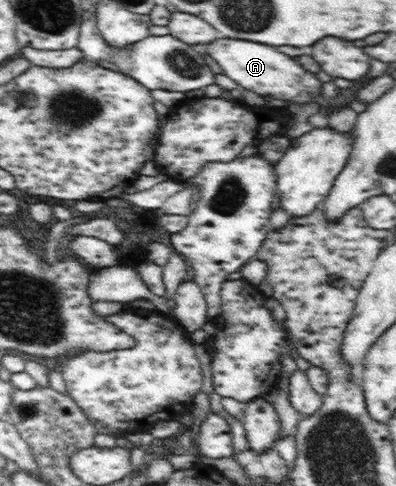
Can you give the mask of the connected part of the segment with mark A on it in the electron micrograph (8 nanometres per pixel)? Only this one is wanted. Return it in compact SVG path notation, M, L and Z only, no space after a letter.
M221 38L207 44L207 52L223 68L223 74L239 82L245 90L253 90L255 94L261 96L271 96L269 99L277 98L295 104L309 104L309 102L319 102L320 106L324 104L321 100L321 80L315 74L307 72L301 64L297 64L293 57L281 54L277 48L263 46L257 42L239 42Z

